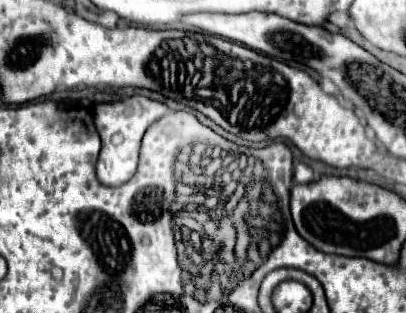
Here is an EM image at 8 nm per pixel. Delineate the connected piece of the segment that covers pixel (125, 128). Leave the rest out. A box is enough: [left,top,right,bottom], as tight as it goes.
[95,97,167,187]

